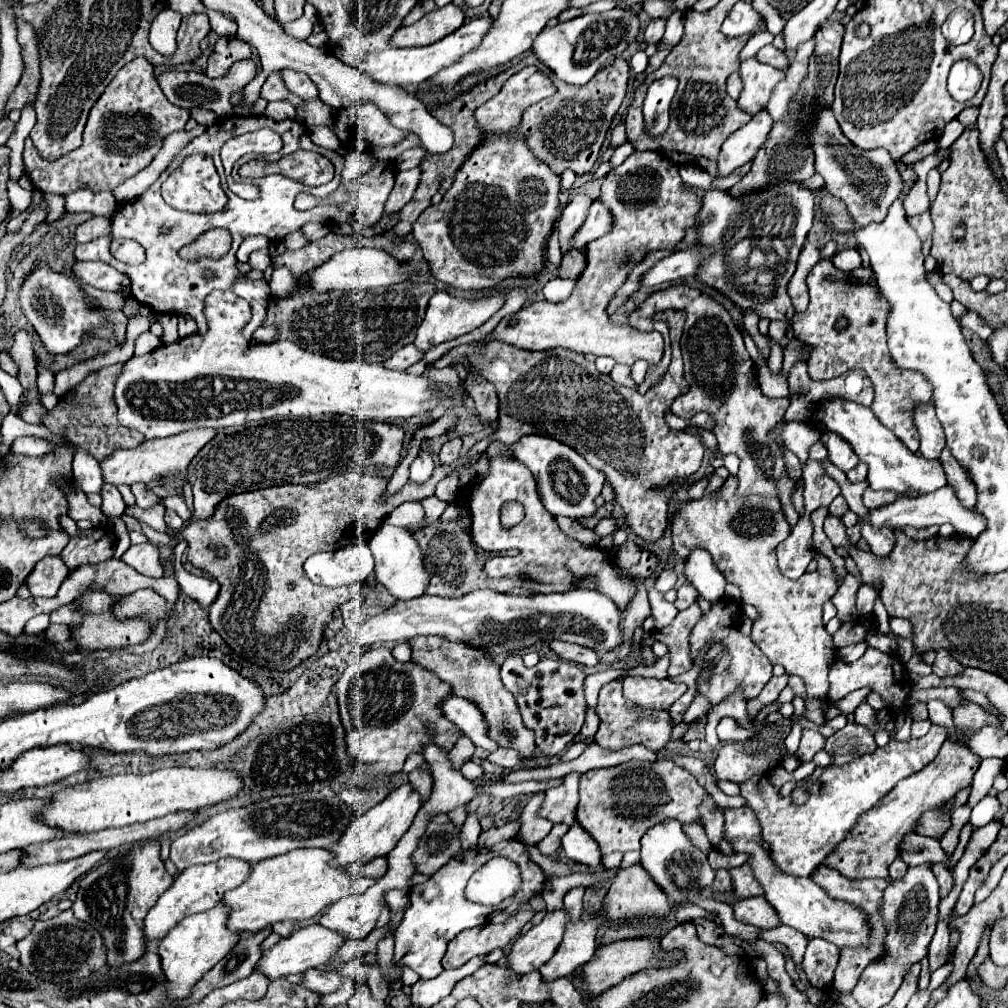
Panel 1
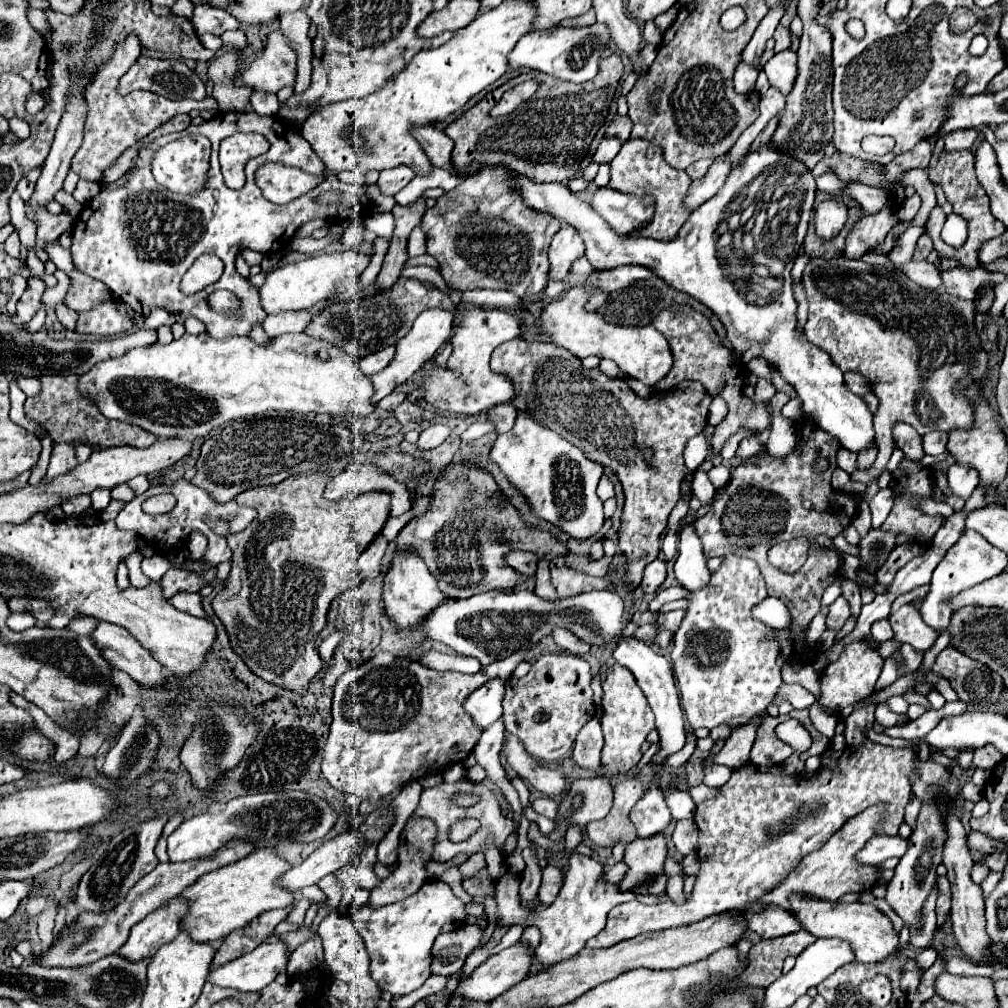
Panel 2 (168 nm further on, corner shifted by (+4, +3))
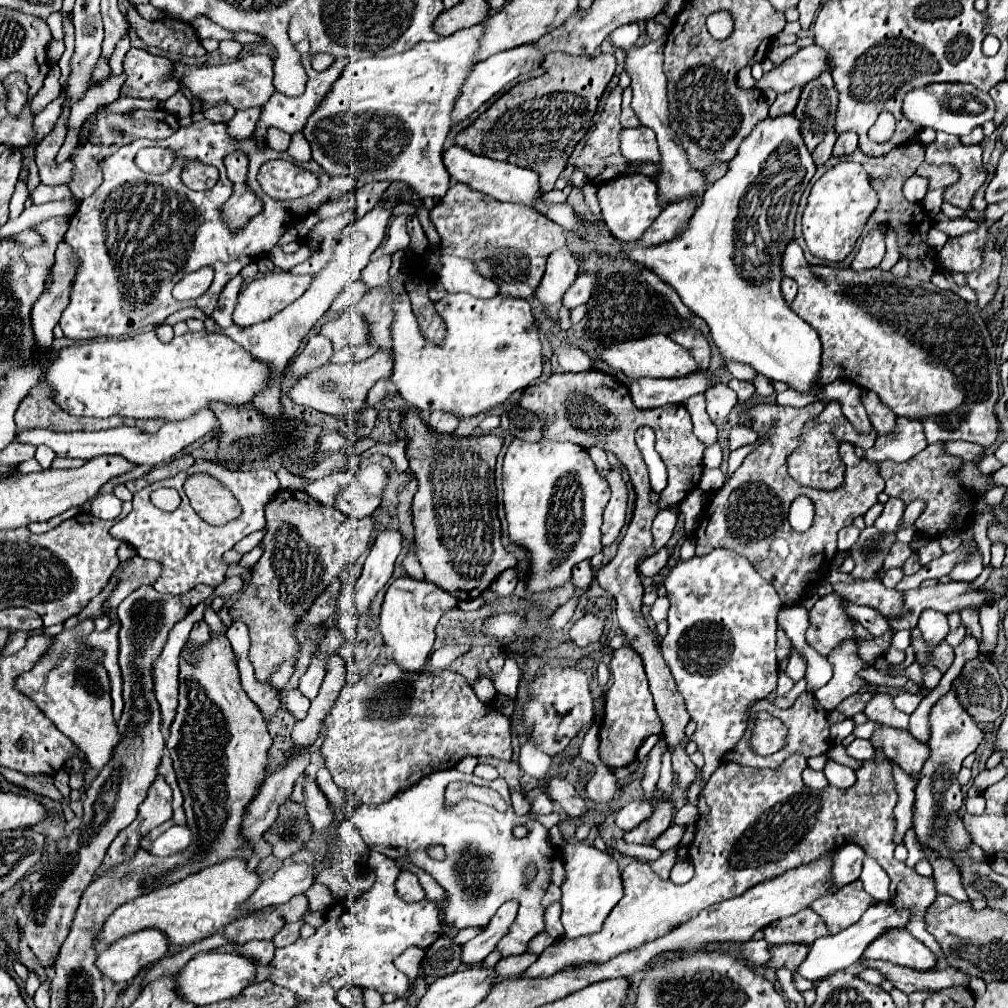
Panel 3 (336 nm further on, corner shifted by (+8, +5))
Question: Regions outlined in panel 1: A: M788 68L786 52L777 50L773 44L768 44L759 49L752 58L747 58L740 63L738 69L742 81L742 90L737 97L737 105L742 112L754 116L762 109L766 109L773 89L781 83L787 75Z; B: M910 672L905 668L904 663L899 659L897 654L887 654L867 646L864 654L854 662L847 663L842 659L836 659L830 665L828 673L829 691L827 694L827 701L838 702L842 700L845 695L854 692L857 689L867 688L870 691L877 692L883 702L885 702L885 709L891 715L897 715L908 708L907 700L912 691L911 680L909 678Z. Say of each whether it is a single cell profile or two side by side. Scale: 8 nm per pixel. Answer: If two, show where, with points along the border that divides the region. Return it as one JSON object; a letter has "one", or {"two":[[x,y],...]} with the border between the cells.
{"A":{"two":[[753,57],[761,62],[769,63],[784,70]]},"B":"one"}

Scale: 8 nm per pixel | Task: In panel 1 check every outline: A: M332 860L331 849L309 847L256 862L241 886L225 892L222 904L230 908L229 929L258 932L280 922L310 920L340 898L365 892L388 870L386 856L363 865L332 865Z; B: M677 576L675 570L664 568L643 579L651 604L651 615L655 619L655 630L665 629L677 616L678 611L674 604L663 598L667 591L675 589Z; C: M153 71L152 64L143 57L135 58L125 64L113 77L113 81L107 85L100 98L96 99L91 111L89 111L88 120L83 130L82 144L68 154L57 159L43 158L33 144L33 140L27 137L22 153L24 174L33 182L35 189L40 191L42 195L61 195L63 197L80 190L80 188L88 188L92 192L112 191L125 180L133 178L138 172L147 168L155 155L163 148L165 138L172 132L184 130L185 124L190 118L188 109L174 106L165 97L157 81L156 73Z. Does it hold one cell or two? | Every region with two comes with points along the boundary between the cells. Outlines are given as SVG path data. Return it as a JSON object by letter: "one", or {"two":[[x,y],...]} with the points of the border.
{"A":{"two":[[347,866],[346,869],[349,872],[360,876],[370,876],[375,880]]},"B":{"two":[[658,572],[654,585],[663,594]]},"C":"one"}

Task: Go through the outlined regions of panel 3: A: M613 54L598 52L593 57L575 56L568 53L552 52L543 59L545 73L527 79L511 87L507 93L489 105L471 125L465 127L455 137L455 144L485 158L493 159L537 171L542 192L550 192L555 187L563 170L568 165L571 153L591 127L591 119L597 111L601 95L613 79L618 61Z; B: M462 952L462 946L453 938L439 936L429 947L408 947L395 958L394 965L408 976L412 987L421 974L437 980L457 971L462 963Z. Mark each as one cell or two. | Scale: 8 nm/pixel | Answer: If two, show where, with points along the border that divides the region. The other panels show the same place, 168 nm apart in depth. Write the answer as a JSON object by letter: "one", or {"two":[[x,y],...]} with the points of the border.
{"A":"one","B":{"two":[[424,948],[424,955],[420,961],[421,973]]}}

